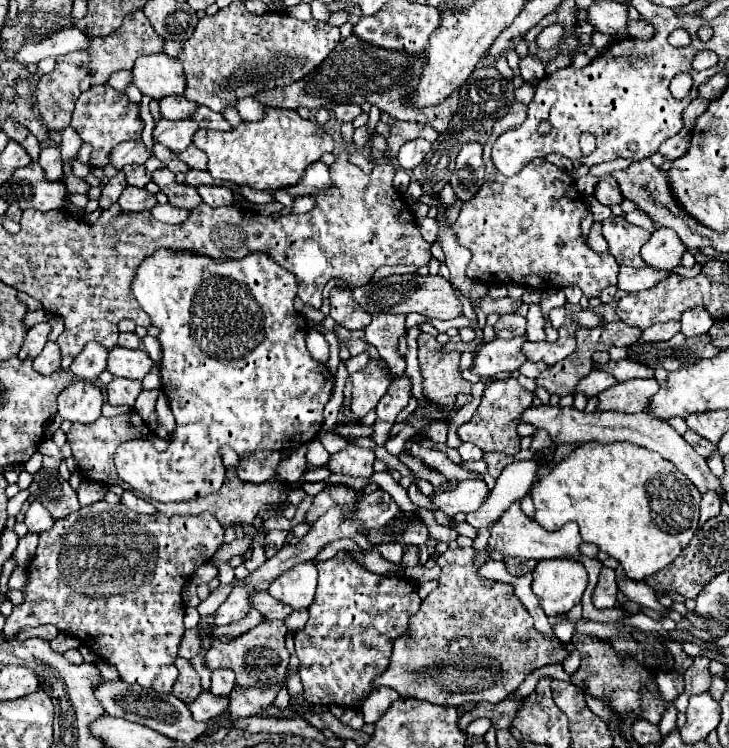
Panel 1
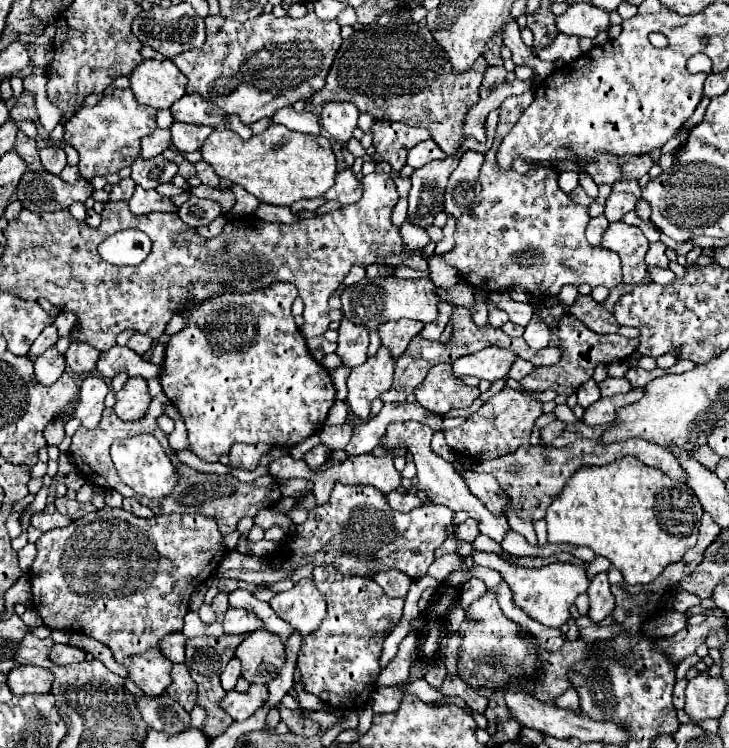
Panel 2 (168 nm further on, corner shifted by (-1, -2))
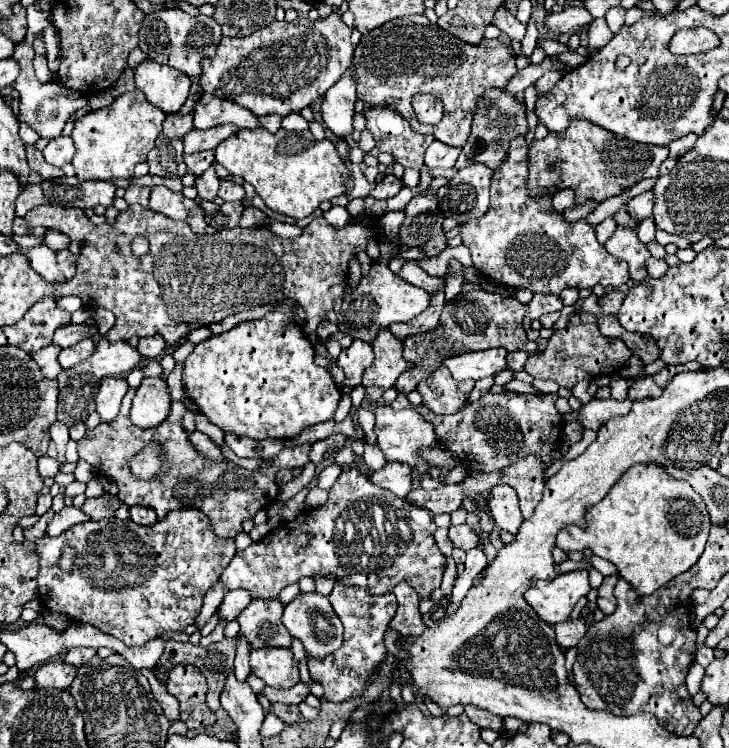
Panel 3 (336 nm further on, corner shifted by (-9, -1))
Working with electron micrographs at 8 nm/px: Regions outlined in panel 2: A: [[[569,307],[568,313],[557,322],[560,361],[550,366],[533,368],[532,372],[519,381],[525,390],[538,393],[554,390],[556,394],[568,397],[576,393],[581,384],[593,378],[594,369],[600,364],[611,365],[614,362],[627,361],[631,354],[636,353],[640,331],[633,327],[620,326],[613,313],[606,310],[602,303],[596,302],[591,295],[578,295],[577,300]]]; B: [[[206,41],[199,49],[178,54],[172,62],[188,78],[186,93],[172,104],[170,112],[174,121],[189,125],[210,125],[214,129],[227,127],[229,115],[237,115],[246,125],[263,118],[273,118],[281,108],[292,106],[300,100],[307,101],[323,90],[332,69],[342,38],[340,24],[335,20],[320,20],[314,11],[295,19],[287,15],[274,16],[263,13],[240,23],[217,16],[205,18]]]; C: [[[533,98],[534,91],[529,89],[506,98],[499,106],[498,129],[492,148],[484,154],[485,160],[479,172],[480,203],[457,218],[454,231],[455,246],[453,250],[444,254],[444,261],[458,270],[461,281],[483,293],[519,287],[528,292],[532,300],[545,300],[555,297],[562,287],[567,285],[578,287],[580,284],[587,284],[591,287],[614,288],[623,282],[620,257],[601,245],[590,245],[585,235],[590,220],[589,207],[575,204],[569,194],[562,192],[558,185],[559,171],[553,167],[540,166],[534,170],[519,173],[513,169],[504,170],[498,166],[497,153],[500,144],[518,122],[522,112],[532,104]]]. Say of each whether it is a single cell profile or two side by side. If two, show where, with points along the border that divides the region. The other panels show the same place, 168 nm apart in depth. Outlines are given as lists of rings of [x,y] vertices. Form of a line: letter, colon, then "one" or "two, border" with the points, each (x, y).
A: two, border (568, 313), (598, 333), (616, 332), (626, 337), (638, 338)
B: two, border (187, 93), (195, 92), (201, 97), (212, 101), (228, 115)
C: one

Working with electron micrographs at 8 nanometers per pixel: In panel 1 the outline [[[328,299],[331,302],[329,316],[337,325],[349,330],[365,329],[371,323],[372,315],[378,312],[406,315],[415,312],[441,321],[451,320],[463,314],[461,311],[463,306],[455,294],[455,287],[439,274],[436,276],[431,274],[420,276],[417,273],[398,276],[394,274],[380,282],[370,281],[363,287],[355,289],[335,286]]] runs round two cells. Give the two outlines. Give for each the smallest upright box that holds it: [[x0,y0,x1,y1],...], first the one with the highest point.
[[352,273,463,321],[329,288,372,330]]

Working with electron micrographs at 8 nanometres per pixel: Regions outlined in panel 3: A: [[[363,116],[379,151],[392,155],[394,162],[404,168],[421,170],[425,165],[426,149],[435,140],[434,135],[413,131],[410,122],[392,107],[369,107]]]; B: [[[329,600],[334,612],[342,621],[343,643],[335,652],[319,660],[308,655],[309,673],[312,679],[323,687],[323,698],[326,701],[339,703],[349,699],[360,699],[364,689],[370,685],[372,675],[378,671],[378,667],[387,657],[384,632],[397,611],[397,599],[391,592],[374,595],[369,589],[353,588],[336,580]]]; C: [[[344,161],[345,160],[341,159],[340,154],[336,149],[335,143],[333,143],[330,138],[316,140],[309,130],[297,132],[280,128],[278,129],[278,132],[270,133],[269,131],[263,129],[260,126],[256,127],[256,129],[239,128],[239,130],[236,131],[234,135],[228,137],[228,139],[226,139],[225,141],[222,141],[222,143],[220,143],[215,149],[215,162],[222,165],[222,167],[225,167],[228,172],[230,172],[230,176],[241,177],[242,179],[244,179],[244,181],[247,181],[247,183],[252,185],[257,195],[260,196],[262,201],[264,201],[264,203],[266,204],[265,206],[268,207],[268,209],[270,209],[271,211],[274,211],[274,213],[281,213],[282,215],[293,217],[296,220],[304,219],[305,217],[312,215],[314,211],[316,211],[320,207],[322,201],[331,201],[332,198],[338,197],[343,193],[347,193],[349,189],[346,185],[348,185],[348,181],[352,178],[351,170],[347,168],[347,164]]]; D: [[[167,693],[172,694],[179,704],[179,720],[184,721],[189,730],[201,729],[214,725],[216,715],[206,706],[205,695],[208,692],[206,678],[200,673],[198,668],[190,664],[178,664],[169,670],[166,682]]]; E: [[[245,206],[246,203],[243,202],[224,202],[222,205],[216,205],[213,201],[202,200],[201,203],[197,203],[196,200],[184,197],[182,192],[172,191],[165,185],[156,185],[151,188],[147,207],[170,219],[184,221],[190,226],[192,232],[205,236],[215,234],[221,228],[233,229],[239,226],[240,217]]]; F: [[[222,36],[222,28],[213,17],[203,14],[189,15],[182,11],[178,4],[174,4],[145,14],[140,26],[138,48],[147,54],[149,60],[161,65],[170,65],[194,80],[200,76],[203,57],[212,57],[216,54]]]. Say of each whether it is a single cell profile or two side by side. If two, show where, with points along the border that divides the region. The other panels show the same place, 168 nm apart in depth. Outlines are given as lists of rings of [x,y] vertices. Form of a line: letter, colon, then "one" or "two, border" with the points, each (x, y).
A: one
B: one
C: one
D: one
E: two, border (199, 203), (203, 219), (217, 229)
F: one

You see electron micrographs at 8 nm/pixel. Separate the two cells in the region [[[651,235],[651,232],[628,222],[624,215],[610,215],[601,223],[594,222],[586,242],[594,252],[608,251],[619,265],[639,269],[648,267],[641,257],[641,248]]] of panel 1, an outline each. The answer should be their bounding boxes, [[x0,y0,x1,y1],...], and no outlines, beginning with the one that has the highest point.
[[600,215,651,269],[586,222,608,253]]

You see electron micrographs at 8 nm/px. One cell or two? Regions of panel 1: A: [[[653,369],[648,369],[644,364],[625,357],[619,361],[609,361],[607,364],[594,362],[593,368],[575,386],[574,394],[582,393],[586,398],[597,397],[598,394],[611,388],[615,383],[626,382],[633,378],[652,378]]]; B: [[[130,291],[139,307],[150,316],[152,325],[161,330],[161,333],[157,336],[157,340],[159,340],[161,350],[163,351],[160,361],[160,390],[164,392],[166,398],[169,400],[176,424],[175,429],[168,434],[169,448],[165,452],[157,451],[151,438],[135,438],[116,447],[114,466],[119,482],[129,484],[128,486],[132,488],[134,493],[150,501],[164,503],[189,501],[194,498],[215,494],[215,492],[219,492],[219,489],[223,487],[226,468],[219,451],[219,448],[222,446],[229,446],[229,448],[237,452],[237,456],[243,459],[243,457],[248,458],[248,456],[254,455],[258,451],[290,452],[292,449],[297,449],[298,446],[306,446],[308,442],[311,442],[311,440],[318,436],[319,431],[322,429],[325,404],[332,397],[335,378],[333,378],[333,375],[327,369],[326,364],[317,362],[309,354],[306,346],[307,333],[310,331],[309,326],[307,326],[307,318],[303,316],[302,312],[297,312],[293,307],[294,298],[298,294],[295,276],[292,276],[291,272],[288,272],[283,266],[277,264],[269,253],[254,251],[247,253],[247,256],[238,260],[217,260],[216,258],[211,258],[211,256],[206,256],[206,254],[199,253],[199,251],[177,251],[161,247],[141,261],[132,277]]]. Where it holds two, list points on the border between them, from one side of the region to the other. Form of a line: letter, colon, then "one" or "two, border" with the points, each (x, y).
A: two, border (592, 368), (602, 369), (610, 373), (617, 382)
B: one

